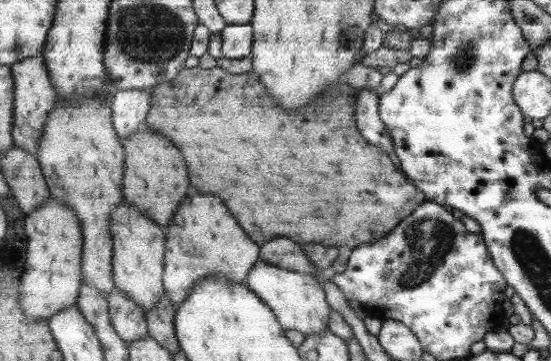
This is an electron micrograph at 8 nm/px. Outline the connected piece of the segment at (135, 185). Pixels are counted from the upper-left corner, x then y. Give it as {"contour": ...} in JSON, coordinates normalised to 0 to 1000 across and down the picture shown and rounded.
{"contour":[[[260,346],[252,368],[221,388],[230,421],[230,471],[223,499],[225,554],[281,609],[303,643],[318,604],[318,587],[339,554],[339,526],[347,515],[328,416],[314,404],[307,382],[285,377],[285,366]]]}

